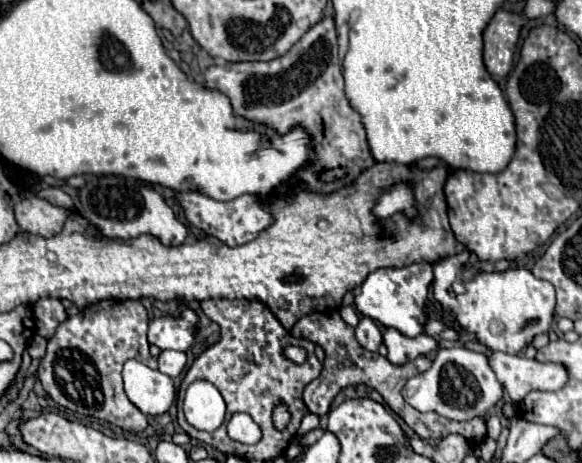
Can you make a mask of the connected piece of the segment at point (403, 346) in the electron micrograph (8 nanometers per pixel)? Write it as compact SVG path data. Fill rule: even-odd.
M386 329L384 343L388 347L388 355L386 355L388 361L396 365L404 365L416 359L418 355L432 353L434 349L438 349L438 341L434 337L418 335L416 339L408 339L406 335L400 335L400 331L396 329Z

